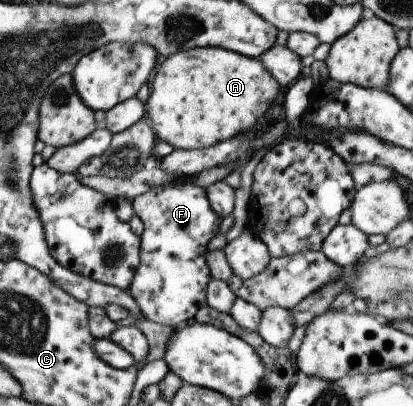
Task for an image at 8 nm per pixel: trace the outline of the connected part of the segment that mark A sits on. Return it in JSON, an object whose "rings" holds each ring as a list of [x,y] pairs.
{"rings":[[[217,47],[175,51],[172,55],[159,58],[154,71],[151,93],[144,102],[151,120],[149,126],[159,141],[167,142],[173,149],[207,148],[247,134],[262,121],[280,86],[257,59]]]}

